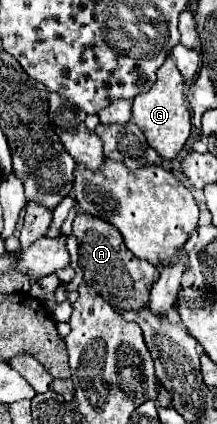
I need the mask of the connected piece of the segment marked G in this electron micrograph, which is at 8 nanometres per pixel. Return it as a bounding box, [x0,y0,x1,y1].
[132,55,190,159]

